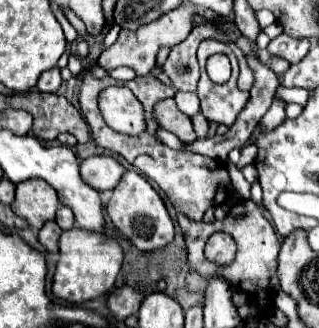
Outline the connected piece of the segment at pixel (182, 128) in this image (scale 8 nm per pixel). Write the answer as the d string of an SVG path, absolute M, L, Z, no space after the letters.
M167 98L163 102L157 104L157 122L161 122L161 128L173 132L175 136L179 136L183 142L193 142L197 140L197 134L193 130L191 118L185 116L177 104L175 98Z

